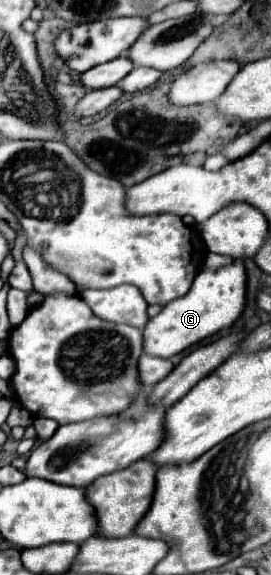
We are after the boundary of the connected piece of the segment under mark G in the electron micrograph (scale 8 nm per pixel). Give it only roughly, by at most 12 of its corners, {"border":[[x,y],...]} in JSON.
{"border":[[241,259],[201,271],[143,329],[169,359],[229,329],[245,311]]}

